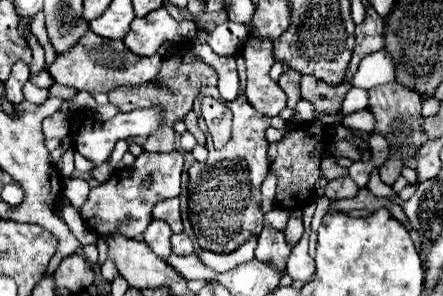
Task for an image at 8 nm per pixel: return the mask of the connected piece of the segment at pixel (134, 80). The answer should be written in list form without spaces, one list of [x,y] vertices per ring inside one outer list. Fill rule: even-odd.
[[[88,32],[88,36],[84,36],[84,40],[76,44],[76,48],[72,48],[72,52],[66,52],[64,56],[56,56],[56,62],[50,66],[48,72],[58,84],[66,84],[66,86],[74,86],[76,90],[98,94],[98,92],[110,92],[112,88],[118,86],[138,86],[152,82],[160,72],[160,64],[162,64],[160,54],[136,56],[126,48],[122,40],[104,40],[94,32]]]

